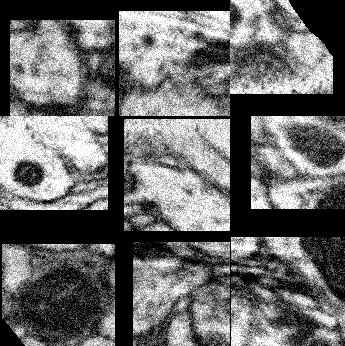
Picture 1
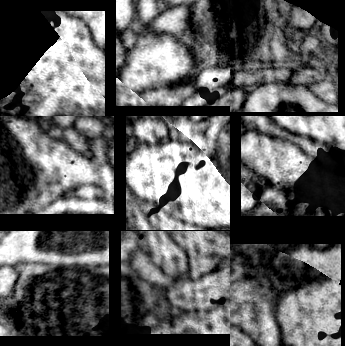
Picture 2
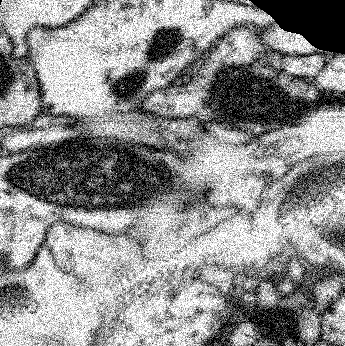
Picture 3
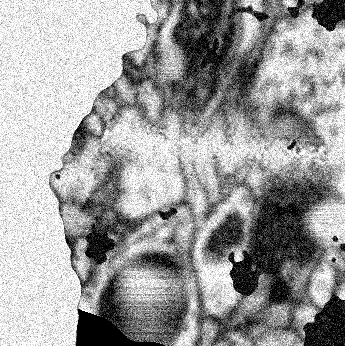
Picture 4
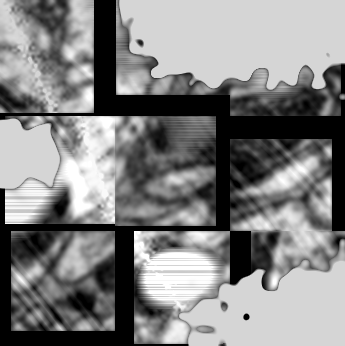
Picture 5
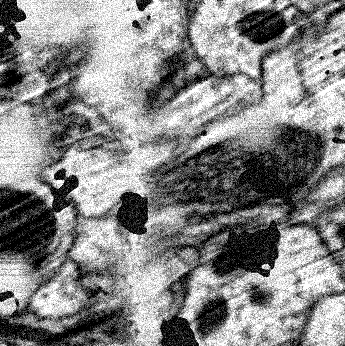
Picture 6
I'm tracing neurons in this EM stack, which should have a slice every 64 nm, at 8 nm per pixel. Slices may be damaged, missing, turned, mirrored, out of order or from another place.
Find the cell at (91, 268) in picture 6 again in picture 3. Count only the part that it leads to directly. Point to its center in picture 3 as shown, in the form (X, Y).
(246, 192)

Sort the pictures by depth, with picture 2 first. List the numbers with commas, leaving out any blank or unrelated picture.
2, 1, 4, 5, 3, 6

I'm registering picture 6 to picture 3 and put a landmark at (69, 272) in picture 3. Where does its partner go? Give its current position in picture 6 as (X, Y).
(232, 74)

